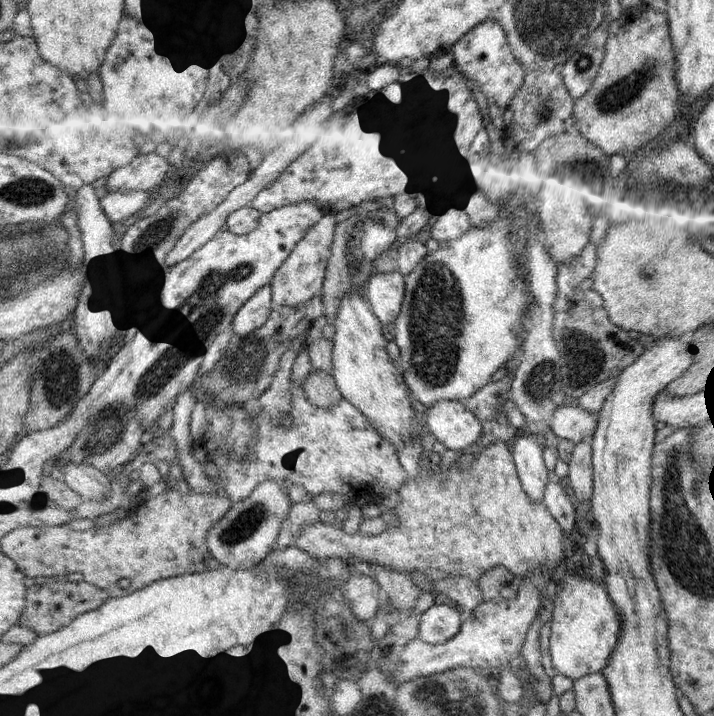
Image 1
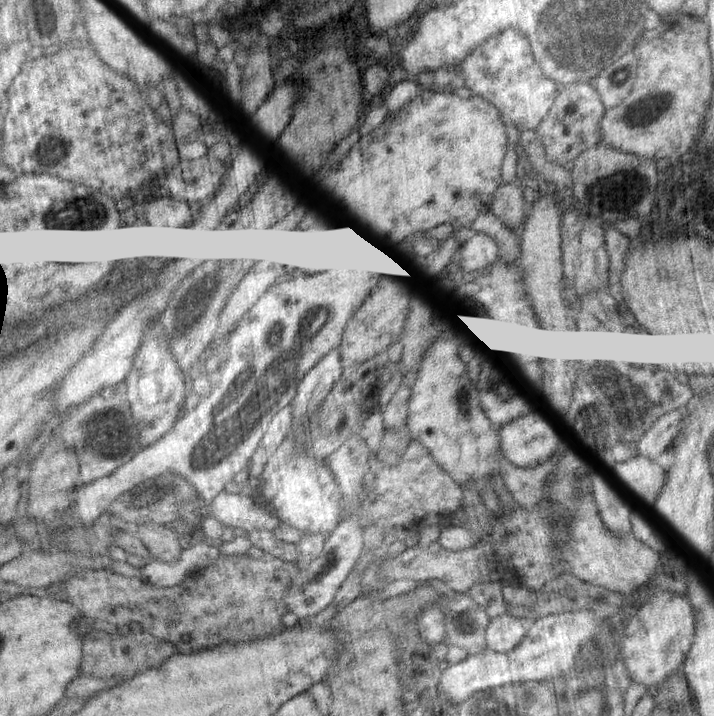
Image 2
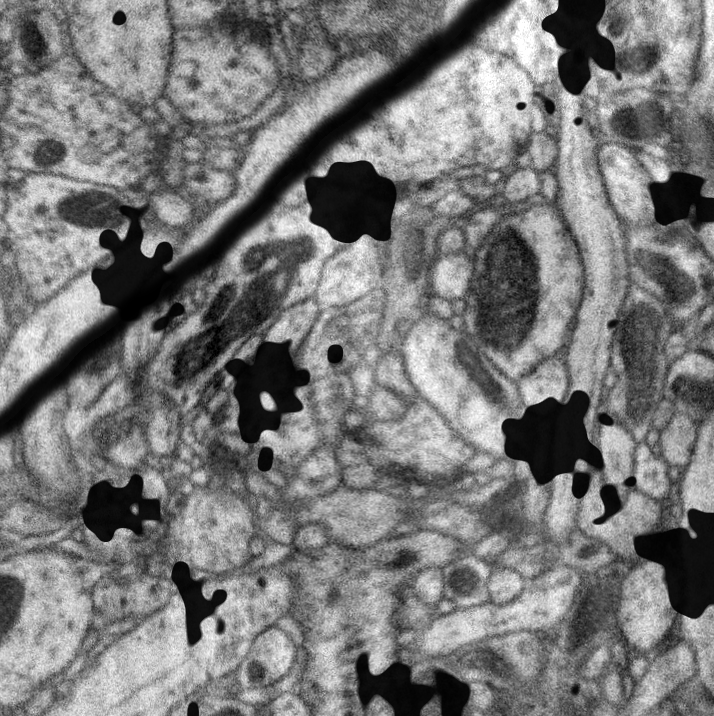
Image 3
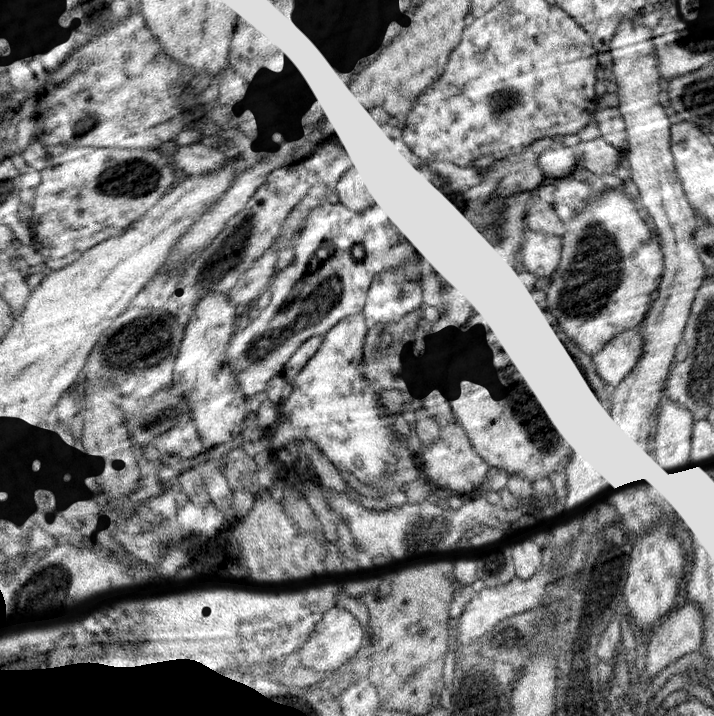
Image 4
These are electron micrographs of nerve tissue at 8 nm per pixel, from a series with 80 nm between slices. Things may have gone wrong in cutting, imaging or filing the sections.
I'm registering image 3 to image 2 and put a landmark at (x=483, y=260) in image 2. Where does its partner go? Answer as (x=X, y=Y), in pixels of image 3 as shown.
(x=523, y=190)

